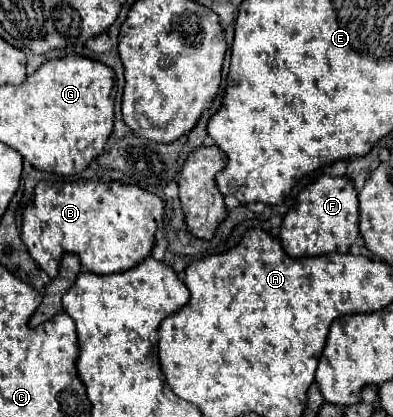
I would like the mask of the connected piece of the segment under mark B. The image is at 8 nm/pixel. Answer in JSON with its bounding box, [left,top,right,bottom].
[21,179,163,277]

